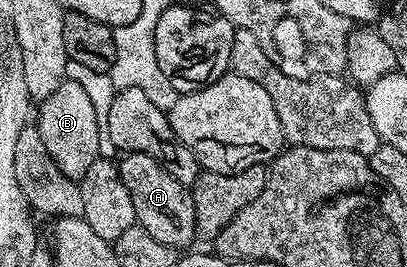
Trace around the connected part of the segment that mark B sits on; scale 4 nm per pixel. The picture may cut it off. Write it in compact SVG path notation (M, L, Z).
M67 79L60 82L59 87L44 101L39 102L40 114L35 114L34 124L42 135L42 143L46 143L46 151L62 167L62 175L66 175L71 181L79 182L86 175L90 163L101 156L98 147L100 130L102 126L98 123L98 115L94 115L94 106L90 103L86 91L78 87L78 83Z

